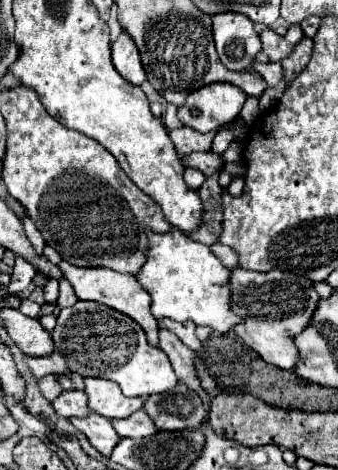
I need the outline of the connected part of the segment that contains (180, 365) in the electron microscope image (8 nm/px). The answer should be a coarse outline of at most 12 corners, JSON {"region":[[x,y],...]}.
{"region":[[159,329],[159,347],[173,363],[181,383],[203,397],[211,395],[201,387],[195,371],[197,353],[185,347],[177,335]]}

